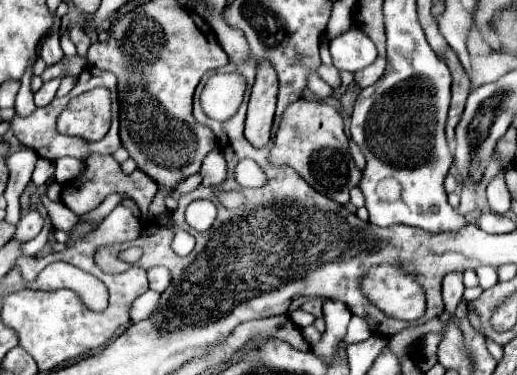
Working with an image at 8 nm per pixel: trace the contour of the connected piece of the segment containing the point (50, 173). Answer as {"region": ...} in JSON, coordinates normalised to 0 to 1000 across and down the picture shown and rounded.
{"region":[[[75,419],[72,445],[64,456],[64,488],[68,493],[91,493],[103,477],[106,477],[106,440],[103,440],[103,429]]]}

